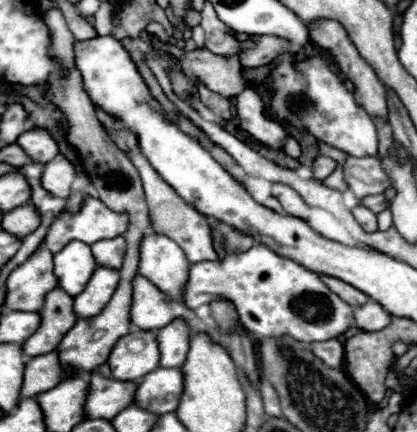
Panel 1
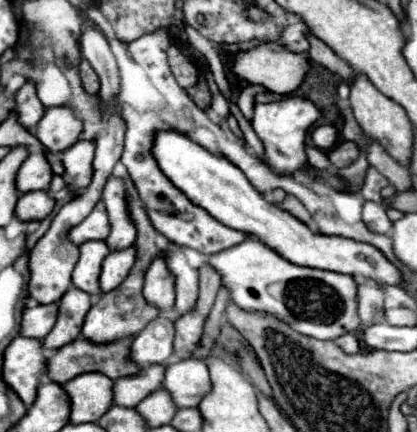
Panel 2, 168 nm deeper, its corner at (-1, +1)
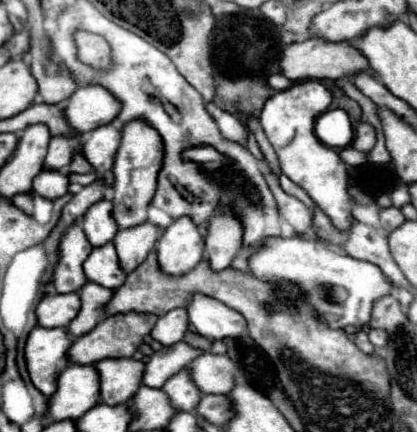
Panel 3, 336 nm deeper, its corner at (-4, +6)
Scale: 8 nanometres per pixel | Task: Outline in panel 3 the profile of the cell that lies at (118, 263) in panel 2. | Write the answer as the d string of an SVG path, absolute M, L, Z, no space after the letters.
M139 224L131 230L119 230L117 236L113 238L119 266L125 274L133 272L149 254L149 250L155 246L159 234L157 226L153 224Z

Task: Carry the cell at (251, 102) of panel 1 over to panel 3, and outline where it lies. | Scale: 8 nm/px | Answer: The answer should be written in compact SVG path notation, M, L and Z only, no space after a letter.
M305 80L293 84L283 92L275 92L265 102L259 120L279 158L281 174L301 186L311 196L311 200L331 218L331 222L339 226L339 230L347 230L353 220L351 196L347 194L347 168L343 162L339 162L337 152L329 146L323 146L323 142L319 142L313 132L315 118L323 114L329 104L331 92L317 80Z

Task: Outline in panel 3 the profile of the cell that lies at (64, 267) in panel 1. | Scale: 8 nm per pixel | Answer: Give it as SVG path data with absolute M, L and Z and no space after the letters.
M113 242L93 248L89 258L83 264L83 270L85 270L87 280L91 280L103 288L109 288L109 290L115 290L125 282L125 274L123 274L123 270L119 270Z

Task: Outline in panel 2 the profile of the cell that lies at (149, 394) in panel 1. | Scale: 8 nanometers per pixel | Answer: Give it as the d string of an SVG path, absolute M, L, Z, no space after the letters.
M184 359L166 365L166 379L162 387L172 393L178 407L198 407L200 399L212 387L206 361Z

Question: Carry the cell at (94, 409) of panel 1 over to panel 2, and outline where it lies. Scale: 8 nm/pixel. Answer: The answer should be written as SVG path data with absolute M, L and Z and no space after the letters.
M164 365L146 367L132 377L122 377L114 381L114 403L120 407L136 407L144 397L160 387L164 381Z

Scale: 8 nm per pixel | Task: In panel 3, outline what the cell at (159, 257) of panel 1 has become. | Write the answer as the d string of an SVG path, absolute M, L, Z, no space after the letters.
M195 292L187 306L189 322L197 328L197 332L205 338L237 338L245 334L245 318L227 308L223 302Z

